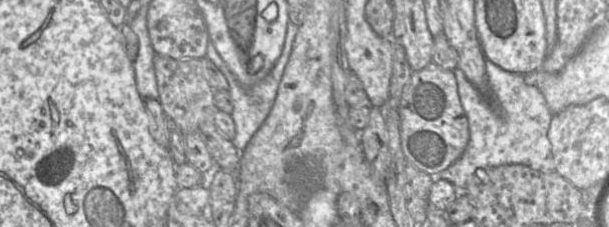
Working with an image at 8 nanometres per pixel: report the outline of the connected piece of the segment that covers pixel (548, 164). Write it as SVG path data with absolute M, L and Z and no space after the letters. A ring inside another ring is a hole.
M481 46L493 98L487 102L460 68L452 70L461 104L469 121L469 142L461 157L444 171L441 178L465 191L469 177L478 168L522 164L545 173L555 172L551 142L548 138L553 114L541 91L524 80L524 75L505 71L494 64Z

